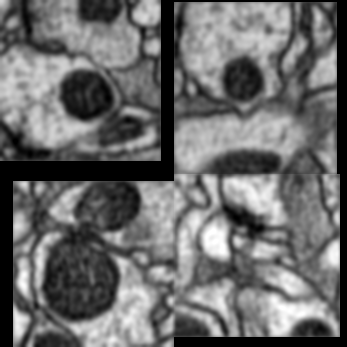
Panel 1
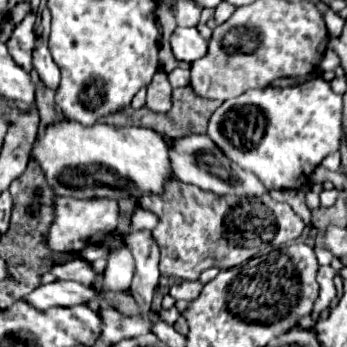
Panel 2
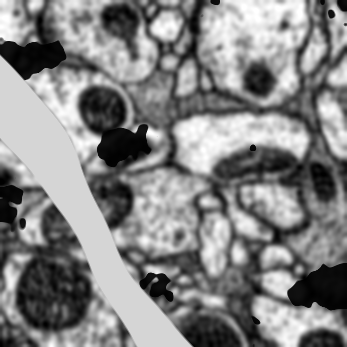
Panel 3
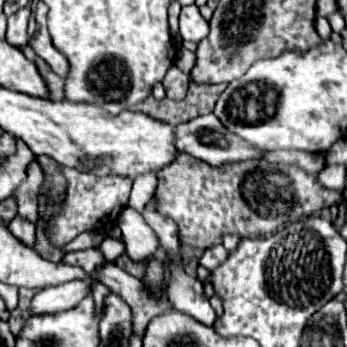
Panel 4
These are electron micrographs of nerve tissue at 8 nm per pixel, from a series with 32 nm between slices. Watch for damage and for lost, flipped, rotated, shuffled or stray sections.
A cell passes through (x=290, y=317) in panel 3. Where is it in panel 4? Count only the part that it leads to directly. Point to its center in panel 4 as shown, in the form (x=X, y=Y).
(x=50, y=346)

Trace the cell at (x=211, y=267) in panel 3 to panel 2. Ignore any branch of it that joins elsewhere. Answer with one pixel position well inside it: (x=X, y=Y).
(x=145, y=279)

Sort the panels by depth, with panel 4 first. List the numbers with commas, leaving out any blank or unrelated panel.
4, 1, 2, 3

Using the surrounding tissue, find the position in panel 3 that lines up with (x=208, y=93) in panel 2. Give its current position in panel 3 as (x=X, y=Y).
(x=140, y=79)

